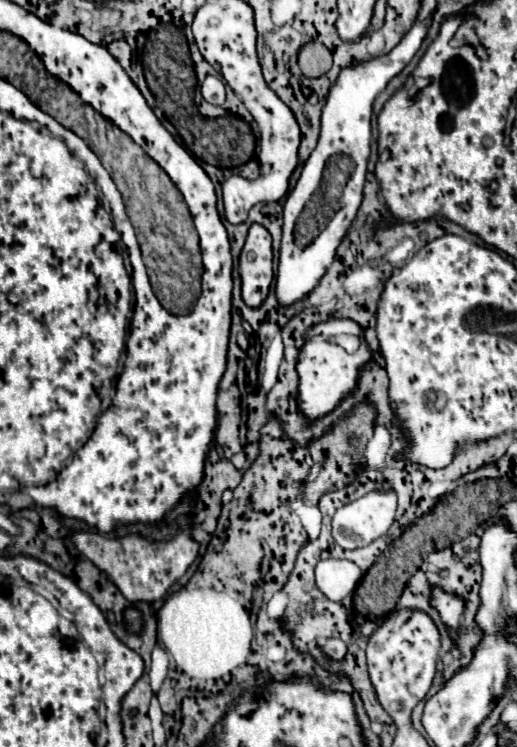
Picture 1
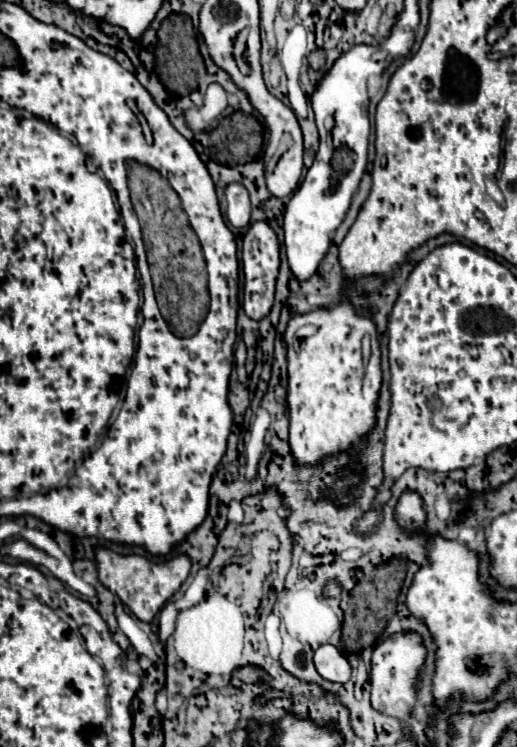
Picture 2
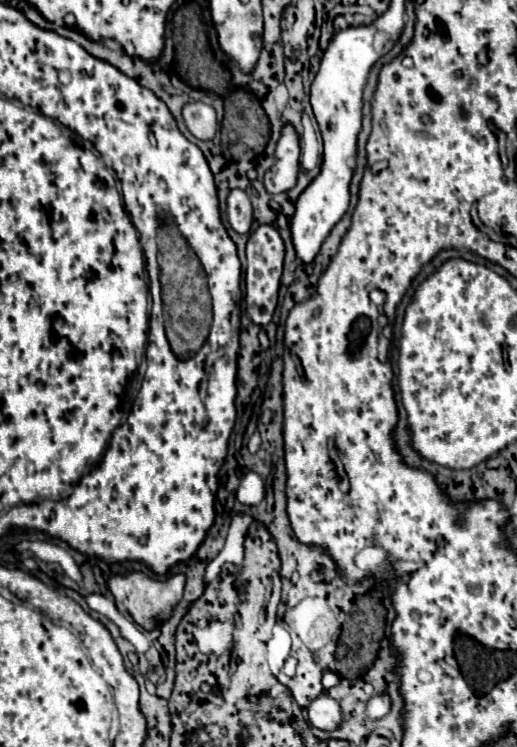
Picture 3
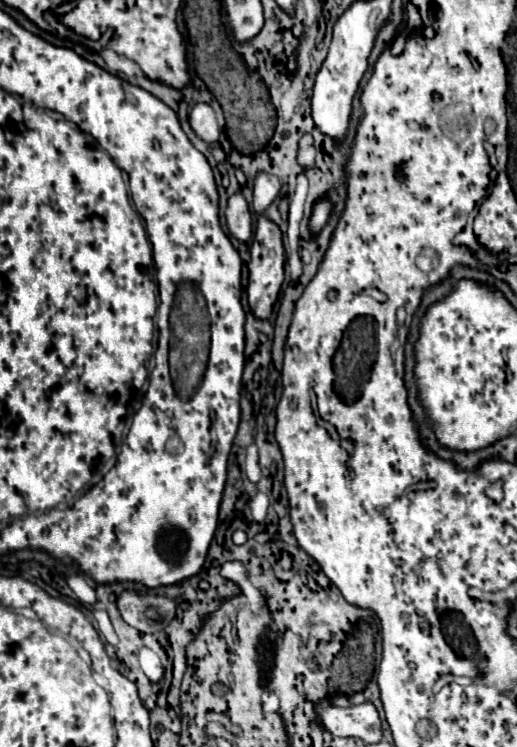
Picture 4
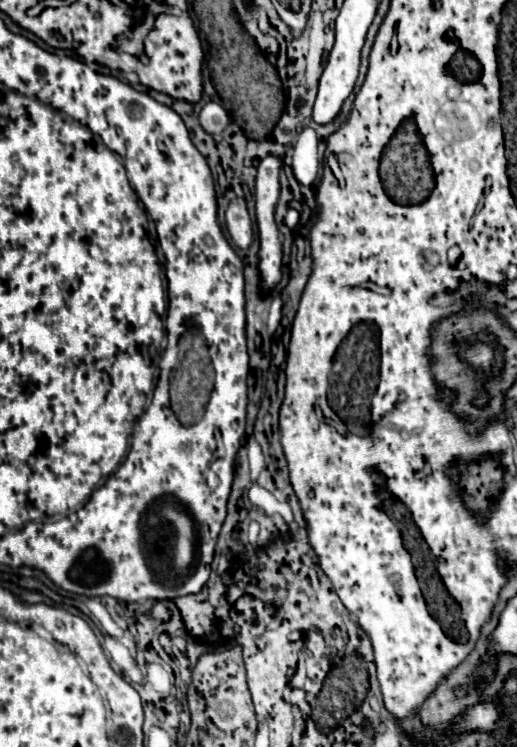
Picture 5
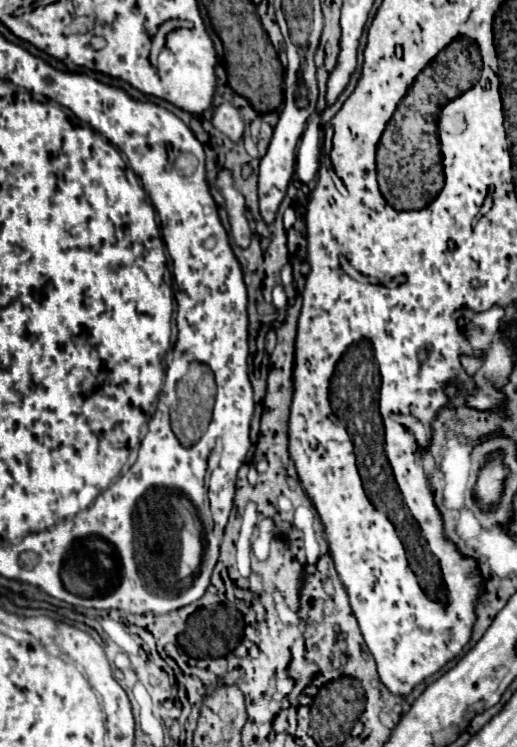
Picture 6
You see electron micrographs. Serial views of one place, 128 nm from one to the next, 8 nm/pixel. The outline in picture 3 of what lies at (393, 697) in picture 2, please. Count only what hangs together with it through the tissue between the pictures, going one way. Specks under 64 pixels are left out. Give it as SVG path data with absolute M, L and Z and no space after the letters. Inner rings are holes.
M382 692L380 696L374 696L374 698L368 700L366 714L368 714L370 720L378 720L378 718L382 718L382 716L388 714L386 708L390 708L390 698L388 698L386 692Z

